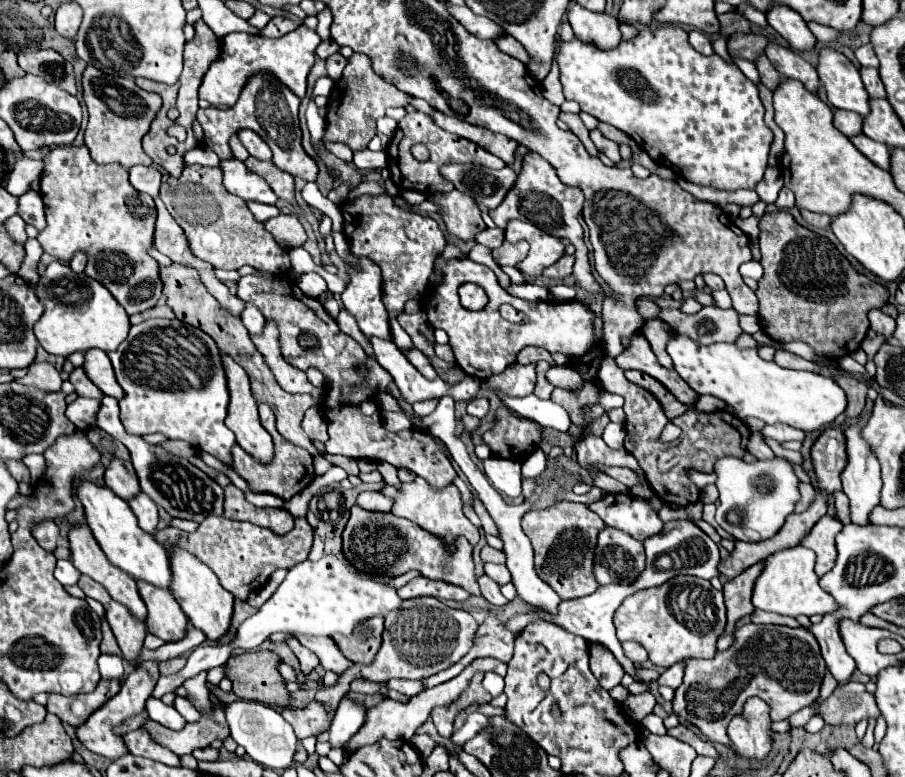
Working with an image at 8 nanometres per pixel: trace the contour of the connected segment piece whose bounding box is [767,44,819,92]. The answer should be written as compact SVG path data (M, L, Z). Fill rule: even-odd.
M769 44L767 58L771 60L771 64L777 68L777 72L783 78L799 80L809 92L817 92L817 88L819 88L817 70L809 62L805 62L797 52L793 52L789 48L781 48L777 44Z

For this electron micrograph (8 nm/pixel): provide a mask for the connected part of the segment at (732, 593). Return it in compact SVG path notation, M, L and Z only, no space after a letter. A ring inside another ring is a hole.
M763 562L753 564L751 568L747 568L737 578L729 580L723 586L725 606L727 606L727 628L725 628L727 632L735 630L735 622L739 618L751 616L751 612L755 612L755 606L751 604L751 596L753 596L755 580L759 578L761 572L763 572Z

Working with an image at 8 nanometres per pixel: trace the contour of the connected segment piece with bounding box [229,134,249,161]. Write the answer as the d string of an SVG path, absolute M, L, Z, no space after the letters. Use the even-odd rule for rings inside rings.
M234 134L229 140L229 146L235 158L245 161L249 157L246 148L241 144L238 135Z

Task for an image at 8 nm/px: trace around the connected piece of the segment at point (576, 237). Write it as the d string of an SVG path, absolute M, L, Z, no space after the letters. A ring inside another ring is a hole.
M531 152L531 154L527 154L525 160L523 160L523 172L519 174L515 186L513 186L511 192L505 196L505 200L503 200L503 204L501 204L499 208L489 210L489 216L493 218L493 222L495 222L499 228L505 228L509 220L525 220L525 222L529 222L529 224L535 224L537 228L543 228L543 232L547 232L547 234L551 234L551 236L559 236L561 240L569 240L569 244L575 246L575 264L573 264L573 274L571 274L571 276L575 278L575 286L577 286L577 288L583 288L583 290L587 290L587 292L593 292L593 294L603 294L603 296L607 296L607 294L603 292L603 288L599 286L599 282L593 278L591 268L589 268L587 246L585 246L585 242L583 242L583 228L581 228L581 224L579 224L579 220L577 220L581 208L583 208L583 192L581 192L579 188L573 188L573 186L563 184L563 182L557 178L555 168L553 168L547 160L543 160L539 154L533 154L533 152Z

